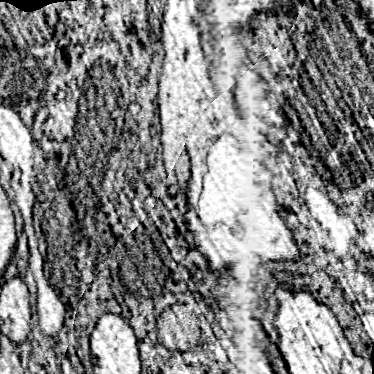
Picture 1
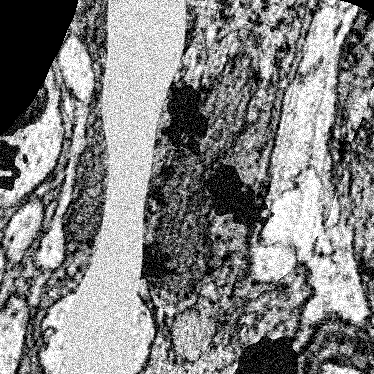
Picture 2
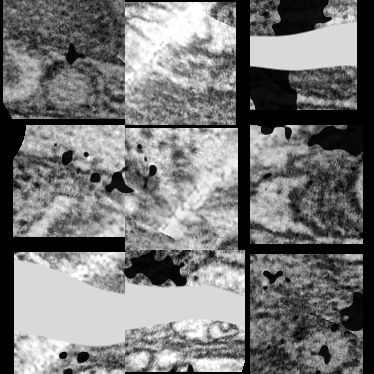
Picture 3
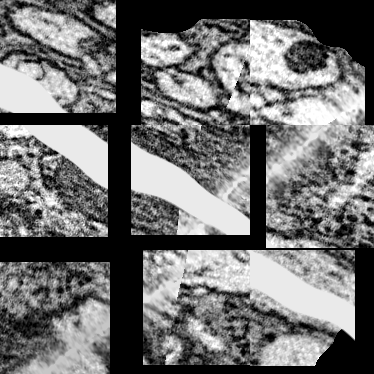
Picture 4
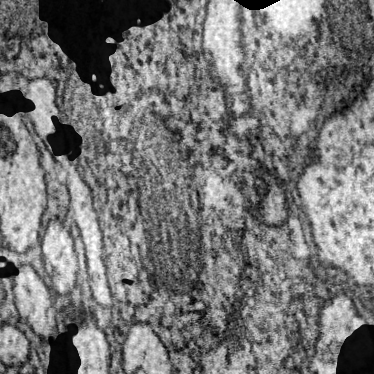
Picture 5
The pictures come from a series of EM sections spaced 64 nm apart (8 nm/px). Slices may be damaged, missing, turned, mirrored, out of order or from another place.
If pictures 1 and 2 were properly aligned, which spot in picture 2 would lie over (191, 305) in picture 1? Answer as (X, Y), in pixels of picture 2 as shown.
(207, 316)

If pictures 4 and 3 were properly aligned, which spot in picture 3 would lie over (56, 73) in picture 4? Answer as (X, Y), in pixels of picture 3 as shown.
(200, 335)

